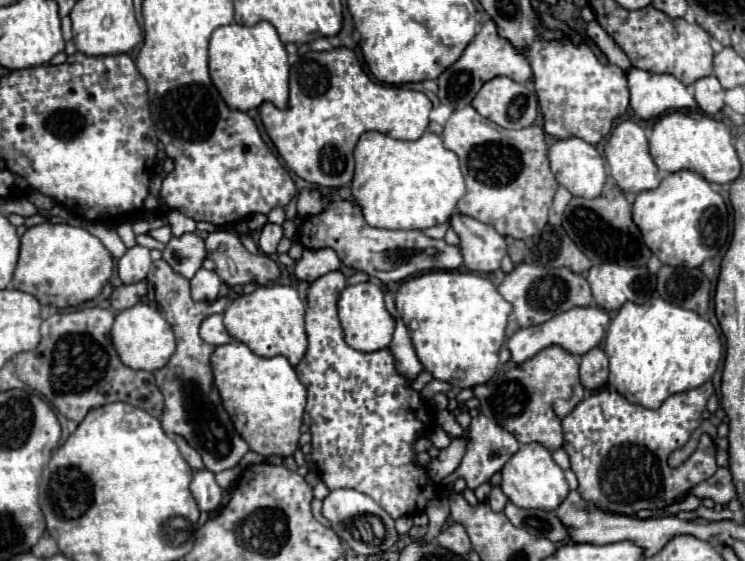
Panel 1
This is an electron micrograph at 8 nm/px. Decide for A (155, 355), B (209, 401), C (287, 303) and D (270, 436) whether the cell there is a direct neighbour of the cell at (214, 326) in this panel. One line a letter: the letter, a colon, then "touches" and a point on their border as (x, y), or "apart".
A: apart
B: touches (201, 325)
C: touches (225, 328)
D: touches (224, 344)

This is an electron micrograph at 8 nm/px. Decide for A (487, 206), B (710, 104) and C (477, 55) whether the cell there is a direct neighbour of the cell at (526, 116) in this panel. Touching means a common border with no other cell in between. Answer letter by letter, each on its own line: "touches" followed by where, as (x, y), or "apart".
A: touches (499, 125)
B: apart
C: touches (498, 76)

